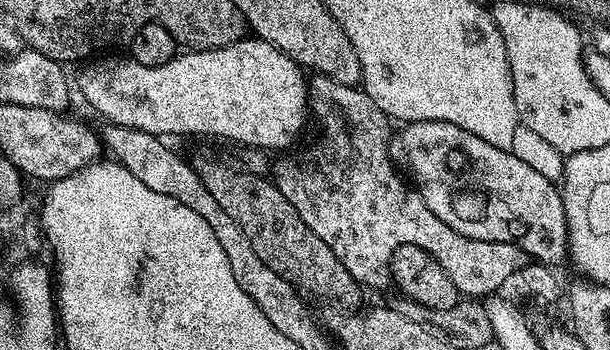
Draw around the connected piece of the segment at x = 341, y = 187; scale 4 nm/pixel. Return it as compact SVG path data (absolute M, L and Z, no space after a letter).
M321 74L311 75L308 80L308 108L312 113L313 123L314 120L318 123L318 128L322 133L307 148L302 148L299 152L291 151L289 154L286 154L291 154L291 156L286 156L283 160L276 161L272 179L274 185L280 190L280 194L284 194L284 198L288 198L288 202L292 202L296 214L300 214L300 218L304 220L304 226L308 226L308 230L312 230L312 234L316 234L316 238L320 238L328 244L330 249L336 254L336 258L344 264L348 274L352 274L352 278L357 280L359 284L367 289L382 288L385 284L389 285L392 280L392 268L389 260L402 244L415 244L420 246L420 250L432 254L432 258L436 258L436 262L440 262L440 266L444 266L444 270L452 278L454 285L458 287L459 293L462 294L466 294L466 292L494 292L514 271L514 275L519 271L520 265L524 260L519 245L495 242L495 240L477 240L476 238L468 238L464 234L456 234L456 230L452 230L452 226L447 226L444 222L440 222L440 218L436 218L436 214L432 214L432 210L428 210L424 198L420 198L420 194L414 191L413 187L399 175L394 164L390 161L391 121L378 109L376 102L372 102L372 98L361 87L352 84L341 84L340 81Z

